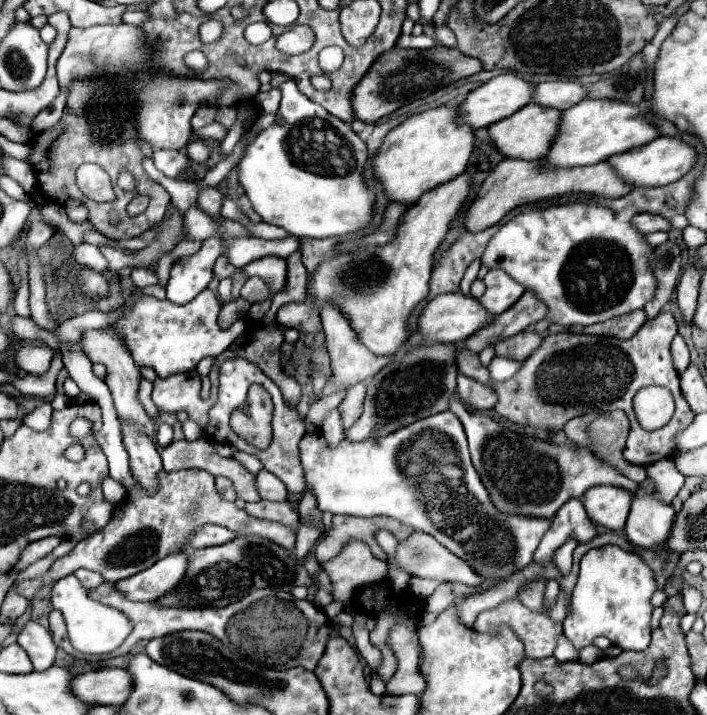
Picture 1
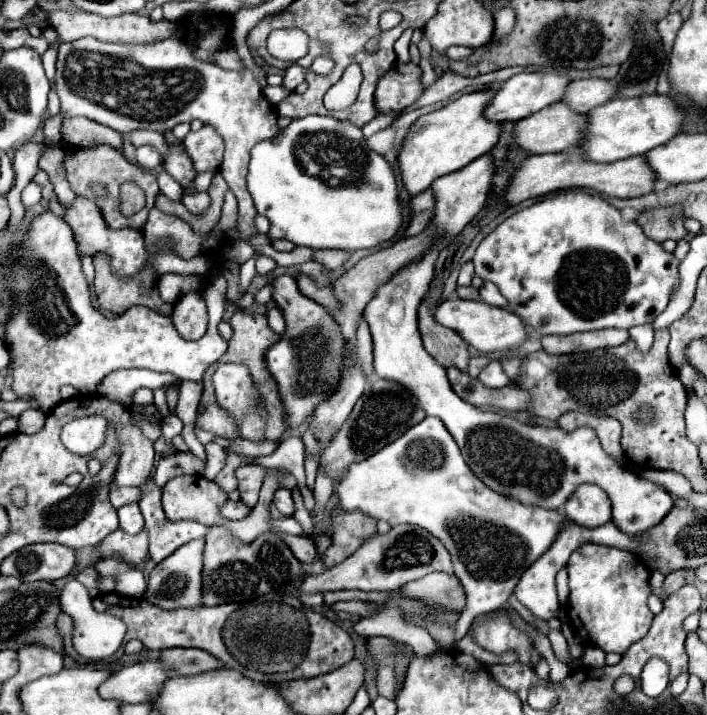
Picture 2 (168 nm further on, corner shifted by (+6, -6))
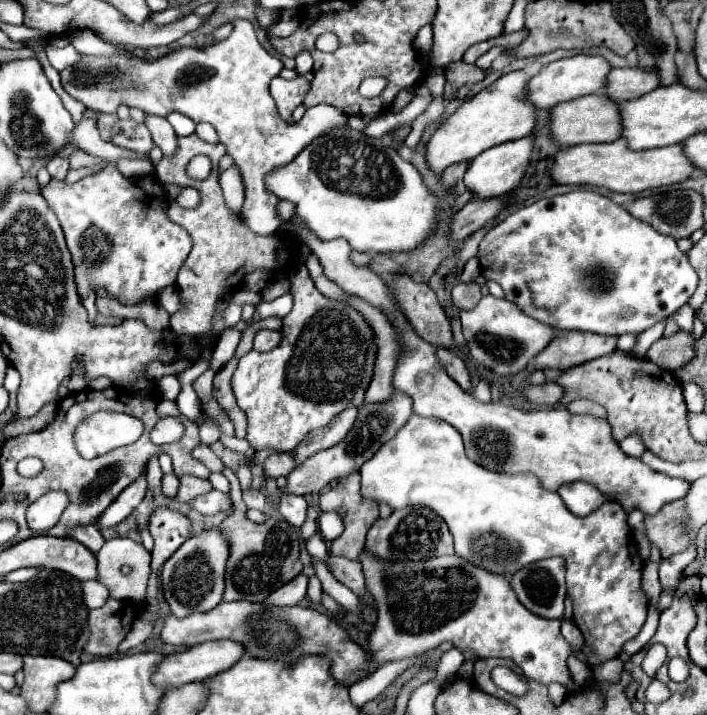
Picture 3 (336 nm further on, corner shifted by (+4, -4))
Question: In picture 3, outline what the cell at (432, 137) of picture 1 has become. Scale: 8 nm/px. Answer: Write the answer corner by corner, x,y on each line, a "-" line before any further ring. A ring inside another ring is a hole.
512,71
502,75
496,83
492,83
472,99
466,99
462,107
440,125
440,129
428,143
426,159
432,171
442,173
446,167
460,161
470,161
494,145
530,135
536,125
536,107
526,99
528,81
530,73

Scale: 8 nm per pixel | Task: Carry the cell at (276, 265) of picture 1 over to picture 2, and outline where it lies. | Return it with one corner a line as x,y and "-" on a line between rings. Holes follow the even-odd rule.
278,275
270,281
270,285
272,299
284,311
286,333
266,353
266,363
268,371
278,383
280,397
286,405
288,423
290,427
298,427
316,409
316,405
334,391
340,379
340,369
346,365
344,341
338,335
336,323
330,317
330,313
316,301
304,297
298,291
294,277

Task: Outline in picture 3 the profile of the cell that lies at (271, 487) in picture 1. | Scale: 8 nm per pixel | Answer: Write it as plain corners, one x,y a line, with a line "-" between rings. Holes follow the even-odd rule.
284,495
280,501
278,511
282,513
282,517
292,523
294,527
302,527
306,521
306,511
308,511
308,503
304,497
300,495

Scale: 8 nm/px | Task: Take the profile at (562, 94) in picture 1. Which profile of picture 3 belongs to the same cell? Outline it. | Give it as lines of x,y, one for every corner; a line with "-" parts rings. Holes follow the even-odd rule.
624,67
610,71
608,89
604,95
608,95
614,101
630,101
658,87
658,73
646,73
646,69
638,67

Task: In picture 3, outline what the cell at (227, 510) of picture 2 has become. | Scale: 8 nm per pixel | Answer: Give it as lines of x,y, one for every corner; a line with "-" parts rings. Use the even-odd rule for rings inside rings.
212,489
210,493
206,493
206,495
202,495
202,497
196,497
196,499
190,503
190,507
192,507
194,511
202,513
202,515
214,515
214,513
218,513
218,511
228,509
228,507
230,507
230,499
228,499
224,493

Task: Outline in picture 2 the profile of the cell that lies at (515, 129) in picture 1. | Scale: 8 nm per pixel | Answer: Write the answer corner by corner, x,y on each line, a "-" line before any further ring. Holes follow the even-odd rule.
558,101
558,103
552,103
550,107
544,107
542,111
532,113
530,117
524,117
522,121
518,121
514,127
514,139
530,155
568,151
568,149
576,147
576,143
580,141
582,127
584,127
584,115
568,109
562,101

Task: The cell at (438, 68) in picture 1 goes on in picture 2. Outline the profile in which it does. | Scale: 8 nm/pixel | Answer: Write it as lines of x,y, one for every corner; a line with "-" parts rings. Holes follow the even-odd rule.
396,63
388,73
382,75
374,99
378,115
400,113
414,105
424,93
422,69
414,63

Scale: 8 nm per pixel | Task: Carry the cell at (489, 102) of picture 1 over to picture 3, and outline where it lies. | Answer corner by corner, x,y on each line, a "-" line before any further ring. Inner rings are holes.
574,55
568,59
554,61
536,73
530,83
528,83
528,99
538,107
538,109
552,109
558,103
578,99
582,95
592,95
592,93
602,93
606,91
606,81
612,65
600,57
600,55

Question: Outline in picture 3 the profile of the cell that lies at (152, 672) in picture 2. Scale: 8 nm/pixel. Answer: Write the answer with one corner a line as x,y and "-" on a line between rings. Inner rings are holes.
230,639
200,643
200,645
194,645
192,649
184,651
184,653
166,655
166,659
158,667
158,675
154,677
154,681
158,685
168,685
168,687
178,687
178,685
192,683
192,681
204,681
206,677
210,679
210,677
214,677
214,675
224,673
226,669
230,669
244,653
246,653
244,645
238,643
238,641
230,641

